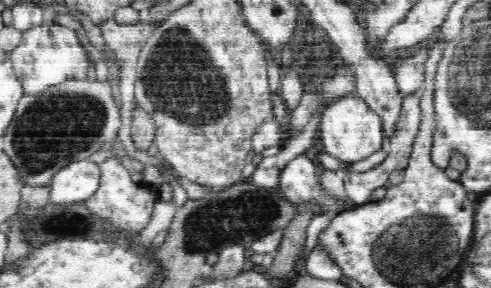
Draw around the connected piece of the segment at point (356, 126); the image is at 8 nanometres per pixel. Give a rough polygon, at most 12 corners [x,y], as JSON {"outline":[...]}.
{"outline":[[349,94],[321,114],[325,152],[347,163],[377,152],[383,121]]}

